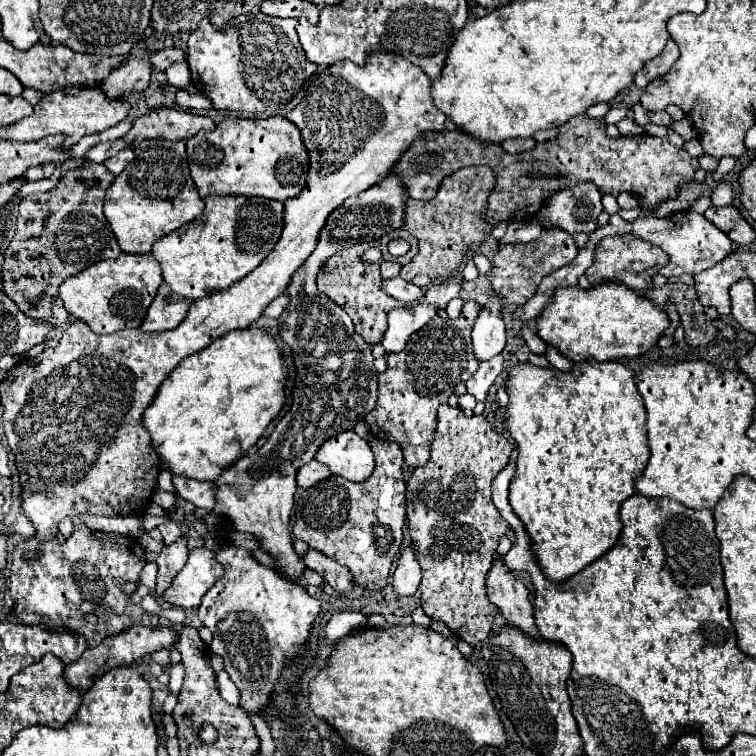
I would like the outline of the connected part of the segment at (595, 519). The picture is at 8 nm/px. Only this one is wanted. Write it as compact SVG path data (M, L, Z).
M529 362L525 364L517 364L513 366L513 370L509 372L507 378L507 386L509 386L509 408L507 408L507 426L511 426L511 438L515 440L517 448L519 448L519 458L517 458L517 472L511 480L509 486L509 504L513 508L513 512L519 516L519 520L523 522L527 536L531 538L531 552L537 560L537 564L541 566L543 574L551 580L551 582L563 582L567 578L571 578L573 574L581 572L585 566L589 566L591 562L595 562L597 558L601 558L611 546L615 546L619 534L621 534L621 518L619 518L619 508L625 502L627 496L633 496L635 490L635 478L639 478L647 466L649 460L649 444L647 444L647 430L645 430L645 406L641 400L641 394L637 392L637 384L635 384L635 374L631 368L623 366L621 362L581 362L575 364L571 372L559 372L559 370L543 370L537 368Z

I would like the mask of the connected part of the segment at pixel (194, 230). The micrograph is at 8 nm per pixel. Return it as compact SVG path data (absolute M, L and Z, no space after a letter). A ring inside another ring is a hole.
M217 196L205 198L203 216L197 224L187 224L159 238L153 256L161 264L163 280L183 298L197 300L211 292L225 290L253 272L273 250L283 230L283 202L257 196Z

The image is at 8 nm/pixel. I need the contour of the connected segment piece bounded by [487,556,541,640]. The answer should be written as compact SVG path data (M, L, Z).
M501 556L495 558L487 576L487 596L503 614L509 626L525 632L529 638L541 640L533 620L533 604L529 602L529 592L525 584L515 580L515 576L503 566Z

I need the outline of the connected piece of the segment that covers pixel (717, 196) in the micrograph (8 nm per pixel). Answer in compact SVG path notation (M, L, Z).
M725 182L717 184L717 188L713 190L711 194L711 200L715 206L725 206L725 204L731 204L733 202L733 188Z

